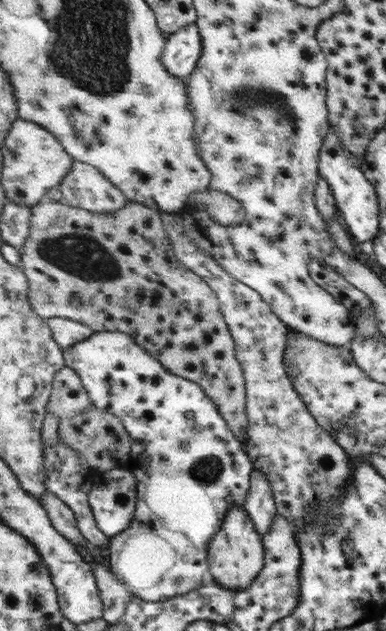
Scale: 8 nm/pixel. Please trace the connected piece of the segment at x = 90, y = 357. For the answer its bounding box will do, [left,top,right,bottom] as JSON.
[64,331,255,603]

